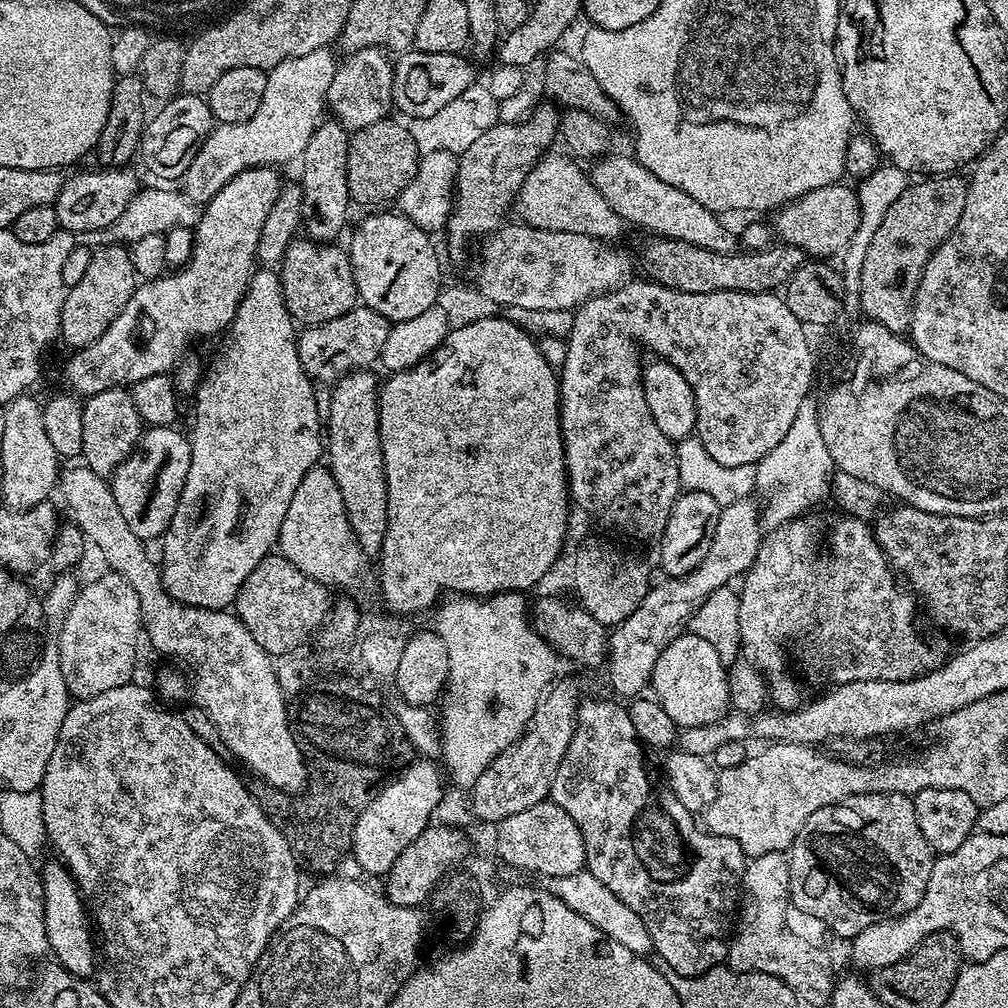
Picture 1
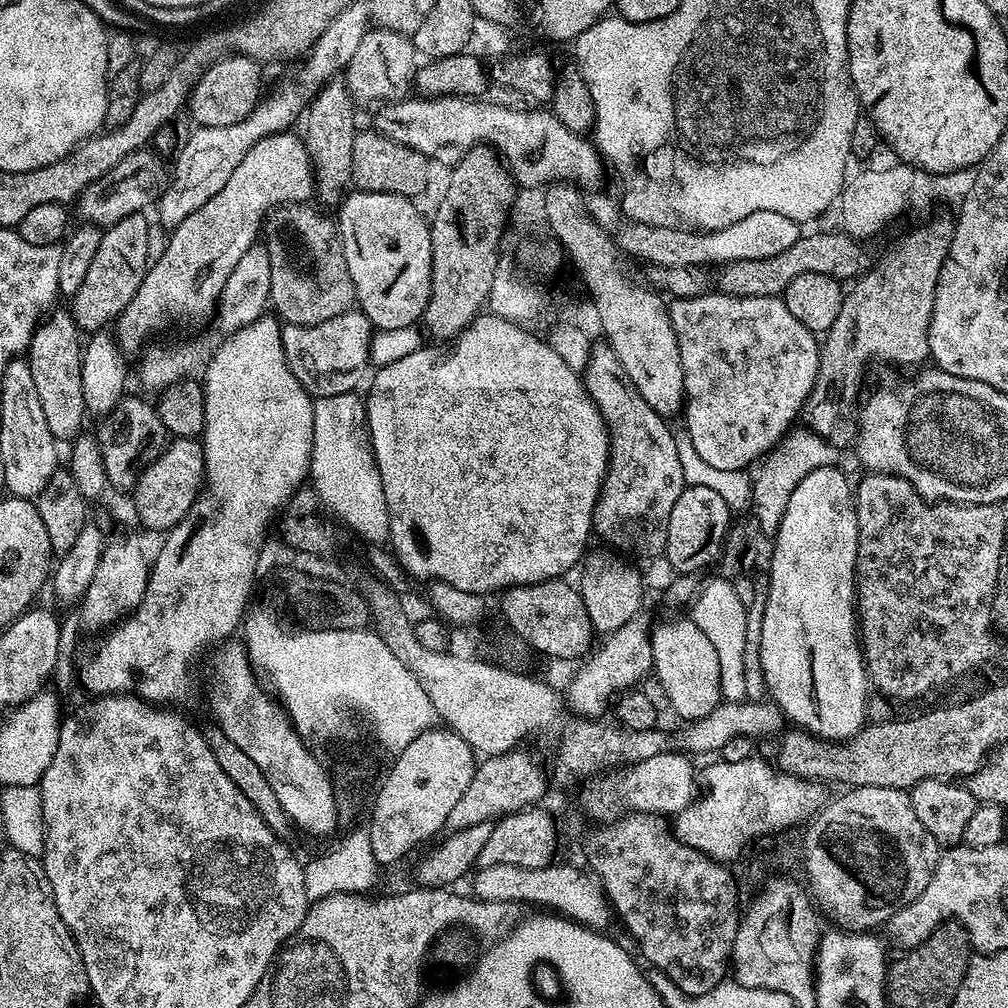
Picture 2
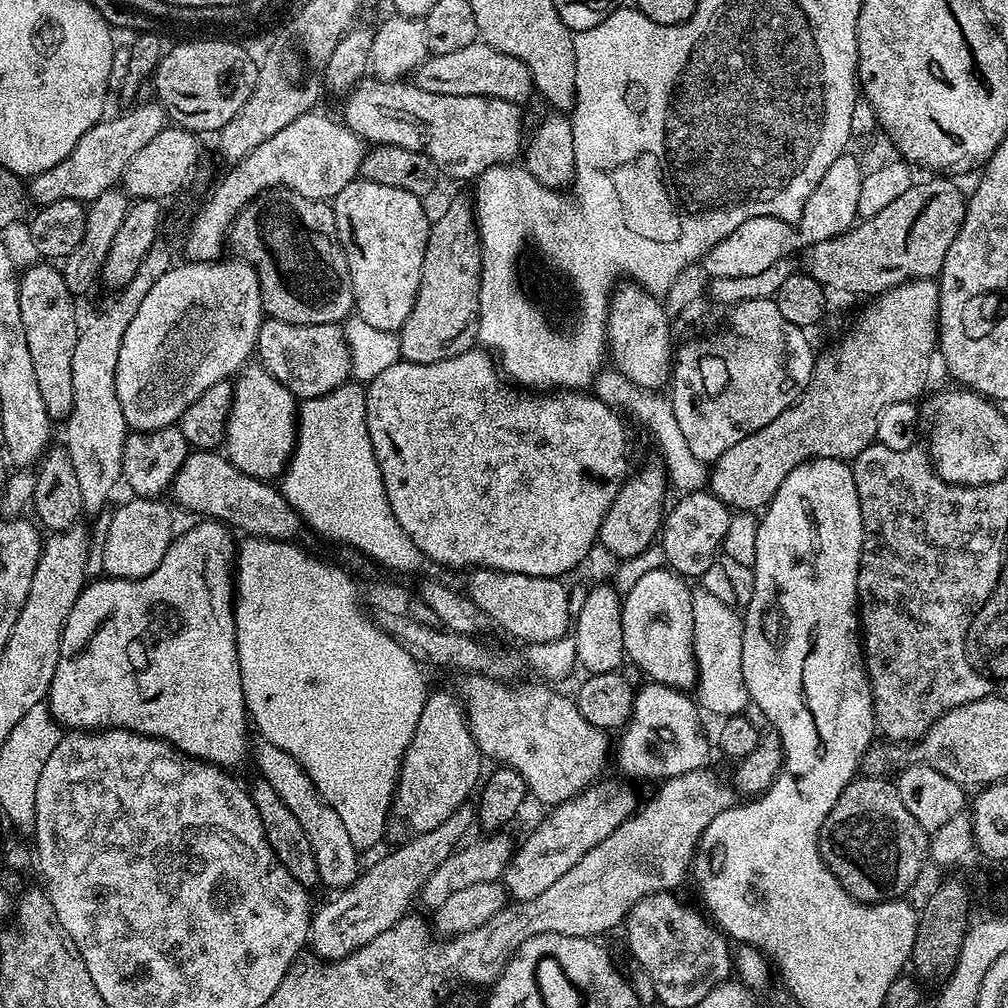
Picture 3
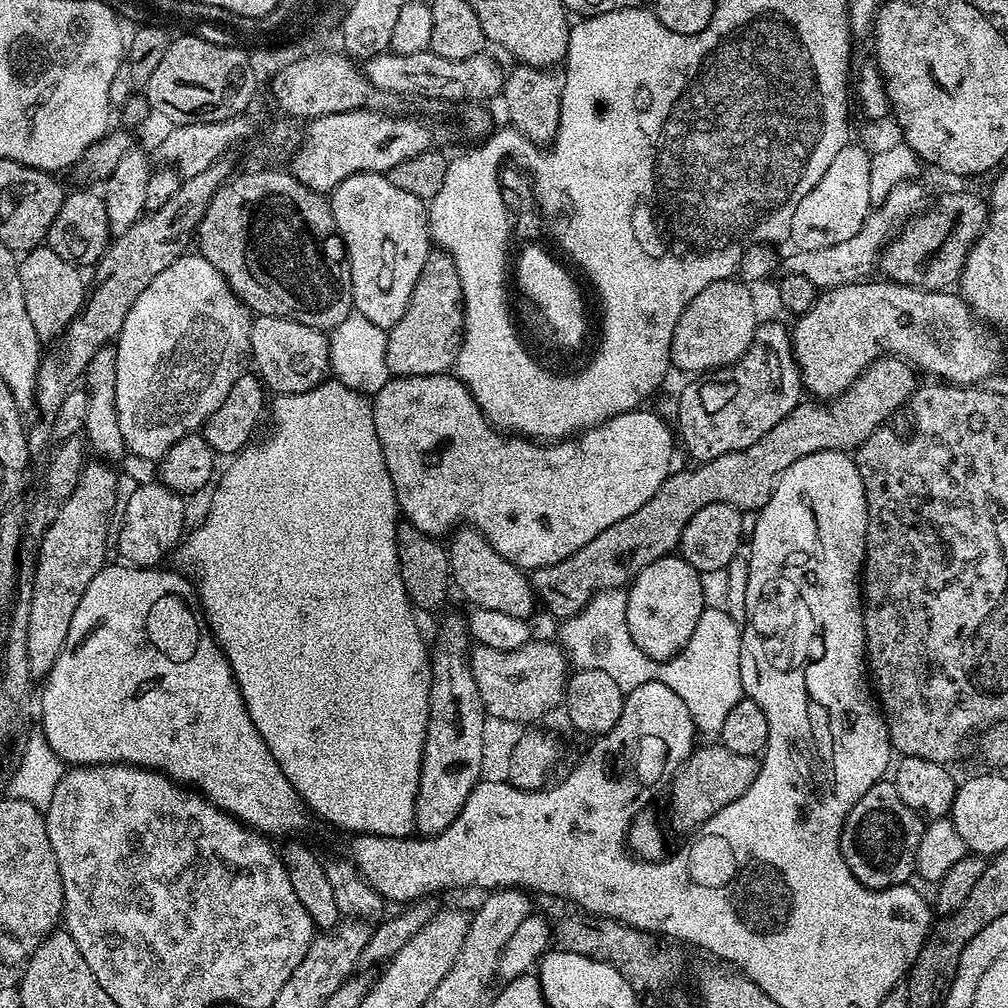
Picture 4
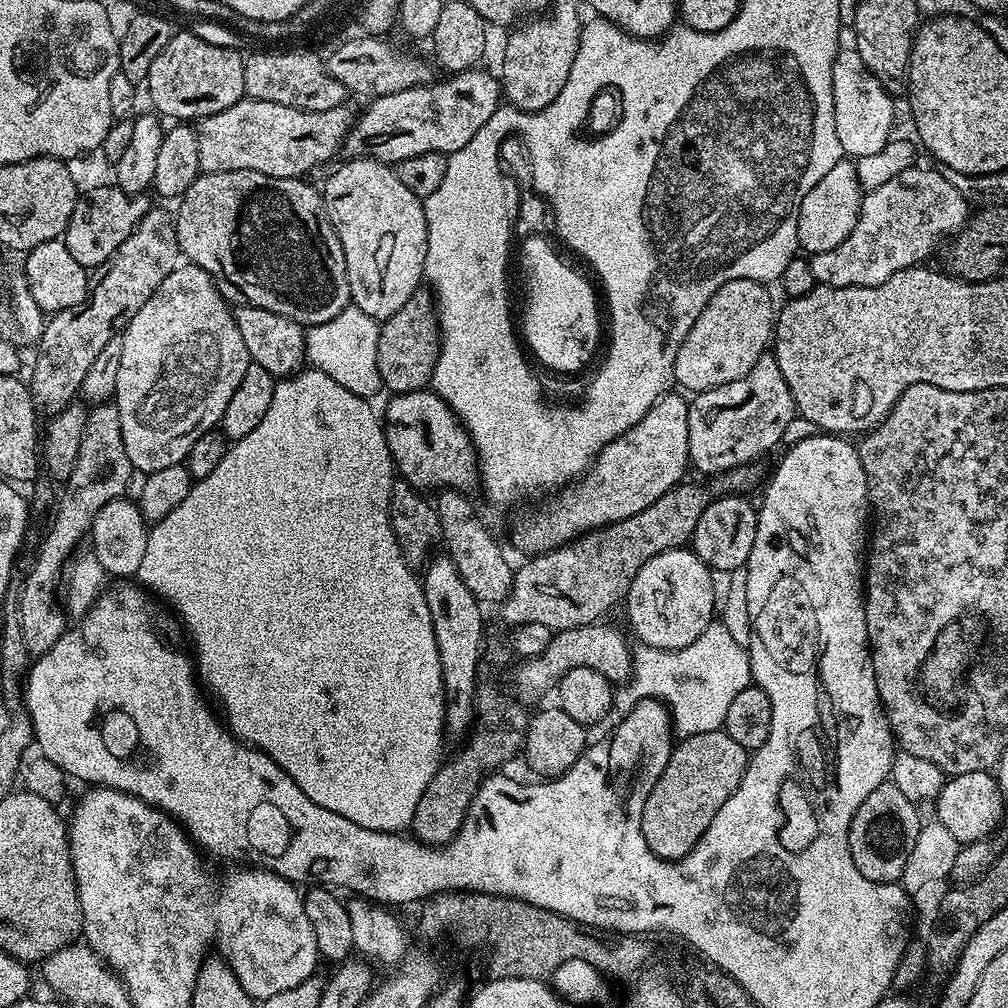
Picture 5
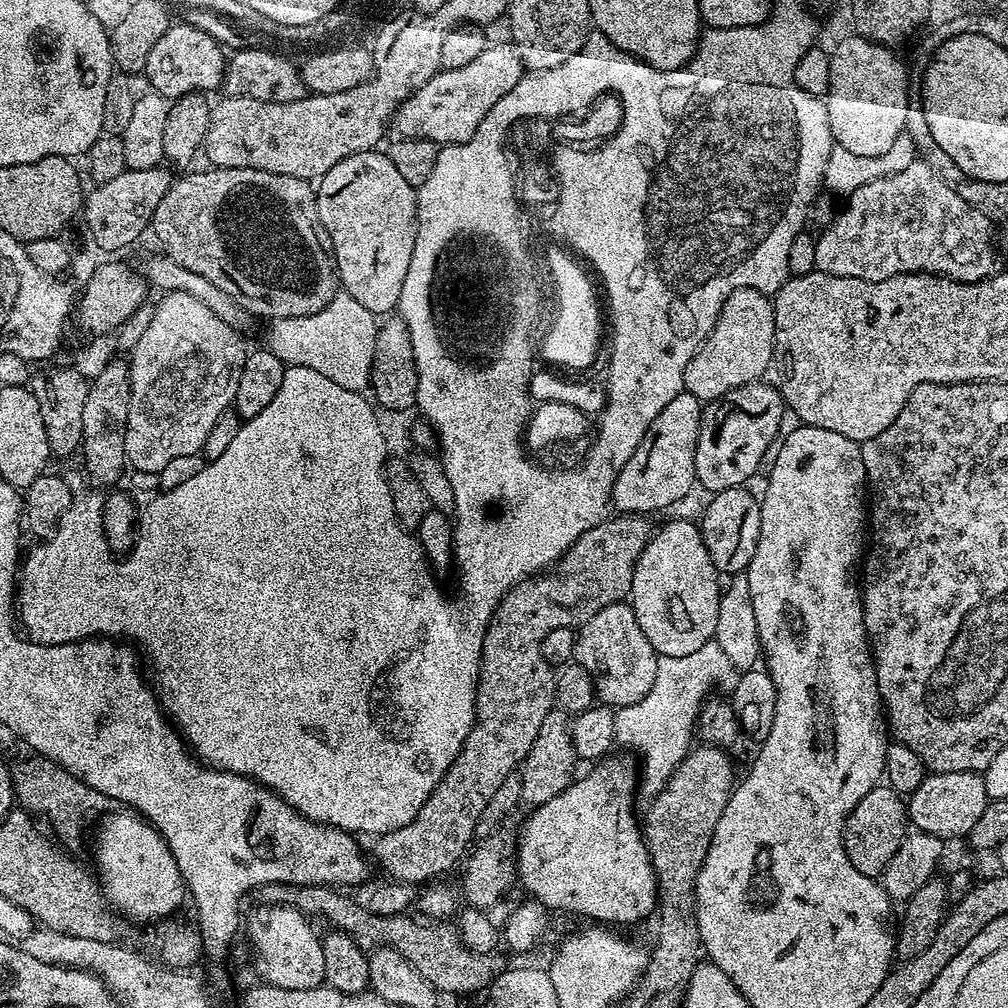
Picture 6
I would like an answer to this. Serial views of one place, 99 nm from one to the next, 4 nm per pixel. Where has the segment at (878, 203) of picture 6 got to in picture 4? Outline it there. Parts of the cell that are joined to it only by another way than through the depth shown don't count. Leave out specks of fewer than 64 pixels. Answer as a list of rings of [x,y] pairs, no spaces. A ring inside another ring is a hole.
[[[909,182],[894,186],[883,204],[873,207],[862,222],[861,229],[846,242],[827,246],[820,250],[792,250],[788,257],[783,257],[782,268],[787,274],[802,274],[802,278],[810,278],[818,290],[837,288],[843,284],[858,284],[867,281],[877,271],[880,258],[888,241],[925,207],[924,188],[920,182]]]

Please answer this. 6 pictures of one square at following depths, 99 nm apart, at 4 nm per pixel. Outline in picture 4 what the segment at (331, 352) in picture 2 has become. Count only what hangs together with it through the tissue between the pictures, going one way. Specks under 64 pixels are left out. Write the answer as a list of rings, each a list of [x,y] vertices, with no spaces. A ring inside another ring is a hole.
[[[256,316],[250,330],[251,363],[269,393],[285,396],[314,390],[329,379],[332,363],[328,336],[321,329],[302,326],[302,322],[281,316]]]

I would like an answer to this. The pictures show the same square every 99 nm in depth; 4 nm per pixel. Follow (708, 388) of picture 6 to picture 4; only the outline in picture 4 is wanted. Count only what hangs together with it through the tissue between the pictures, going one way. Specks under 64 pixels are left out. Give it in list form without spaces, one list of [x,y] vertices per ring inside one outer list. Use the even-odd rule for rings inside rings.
[[[740,278],[710,282],[710,286],[706,286],[706,290],[702,290],[702,294],[698,294],[698,298],[694,298],[686,310],[682,310],[682,318],[678,318],[678,326],[674,326],[670,346],[673,369],[712,374],[727,368],[746,354],[758,325],[756,300],[747,287],[751,288]]]

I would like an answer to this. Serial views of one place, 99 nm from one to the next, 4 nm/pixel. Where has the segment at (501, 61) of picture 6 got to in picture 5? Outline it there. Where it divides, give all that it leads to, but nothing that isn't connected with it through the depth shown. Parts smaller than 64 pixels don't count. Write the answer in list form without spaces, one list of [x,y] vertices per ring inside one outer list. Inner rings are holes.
[[[469,70],[449,75],[448,80],[437,79],[431,84],[414,86],[406,90],[398,90],[398,94],[386,94],[375,97],[364,113],[355,117],[348,137],[344,139],[343,155],[348,158],[363,158],[365,160],[380,160],[384,164],[401,164],[406,158],[414,158],[427,152],[442,152],[451,154],[462,150],[482,126],[490,119],[496,109],[502,104],[502,84],[495,75],[481,70]]]

